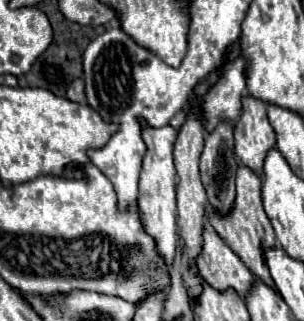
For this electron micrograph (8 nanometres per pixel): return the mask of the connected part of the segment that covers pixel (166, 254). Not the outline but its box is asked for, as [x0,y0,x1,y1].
[137,126,177,266]

